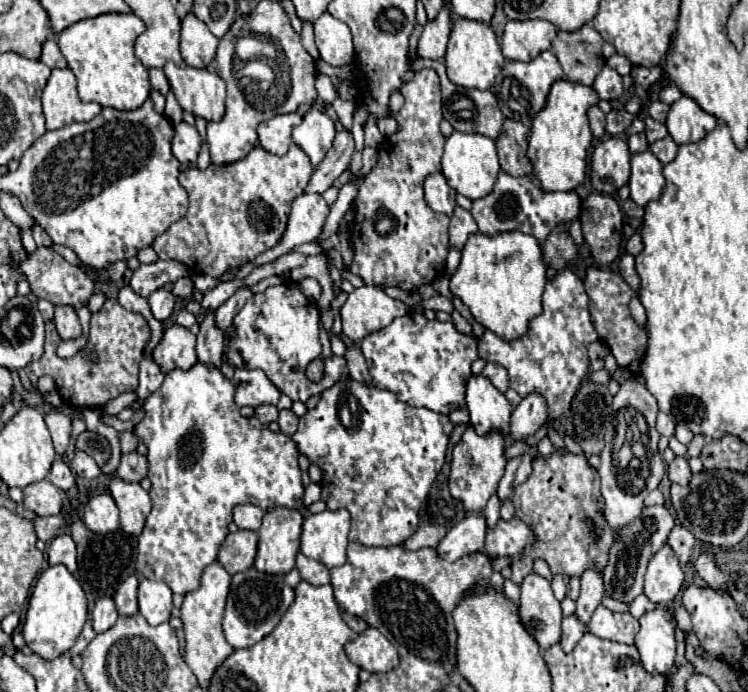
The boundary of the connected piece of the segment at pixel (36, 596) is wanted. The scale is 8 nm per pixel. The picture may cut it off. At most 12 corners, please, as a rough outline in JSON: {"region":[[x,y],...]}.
{"region":[[69,570],[41,572],[25,644],[53,660],[73,648],[87,598]]}

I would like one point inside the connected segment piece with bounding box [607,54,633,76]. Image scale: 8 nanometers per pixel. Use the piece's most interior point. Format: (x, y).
(620, 63)

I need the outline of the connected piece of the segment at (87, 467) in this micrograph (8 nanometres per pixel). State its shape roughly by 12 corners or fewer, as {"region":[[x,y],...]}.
{"region":[[75,452],[73,470],[93,480],[101,474],[99,466],[85,452]]}

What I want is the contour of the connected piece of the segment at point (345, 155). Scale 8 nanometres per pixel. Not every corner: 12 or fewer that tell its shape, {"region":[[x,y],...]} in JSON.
{"region":[[337,132],[307,192],[323,194],[349,168],[353,136]]}

